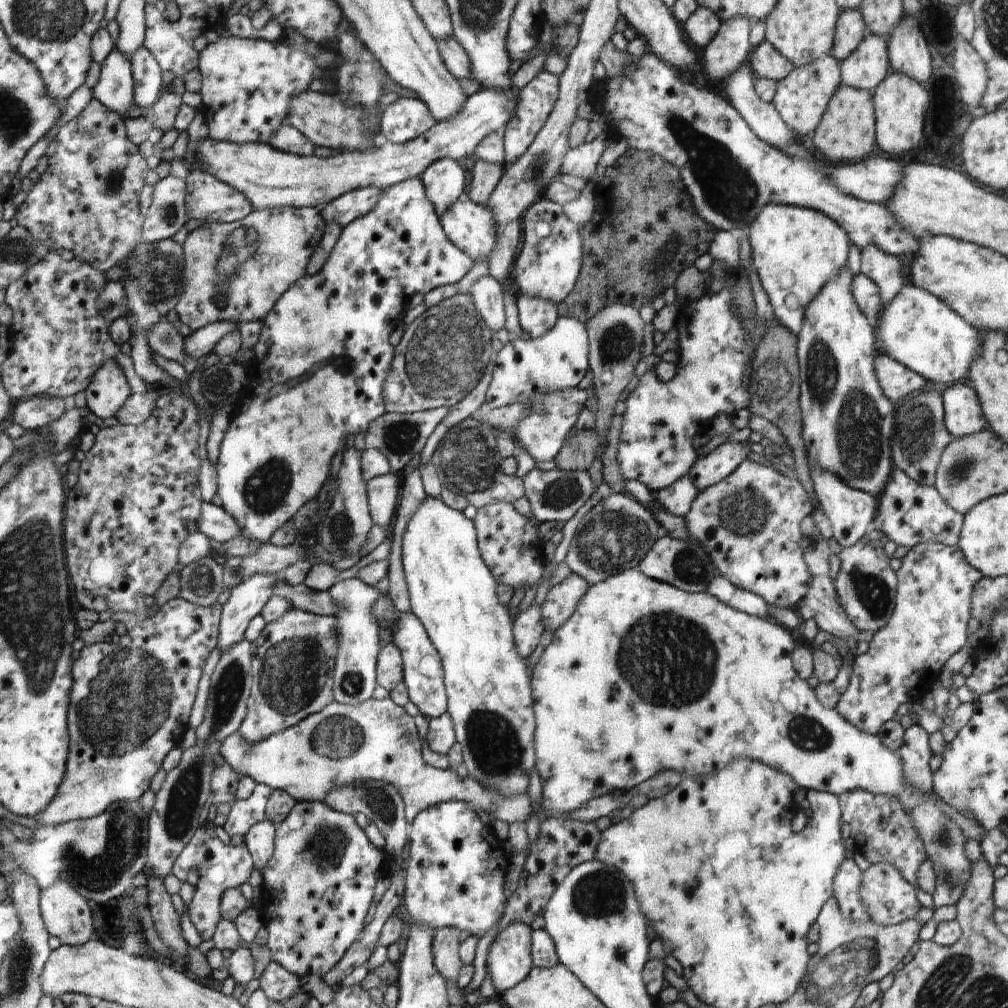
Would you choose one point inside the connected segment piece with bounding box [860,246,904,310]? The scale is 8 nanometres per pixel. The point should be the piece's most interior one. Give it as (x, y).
(884, 270)

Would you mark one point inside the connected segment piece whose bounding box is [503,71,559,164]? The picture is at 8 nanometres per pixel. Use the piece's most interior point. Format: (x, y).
(536, 100)

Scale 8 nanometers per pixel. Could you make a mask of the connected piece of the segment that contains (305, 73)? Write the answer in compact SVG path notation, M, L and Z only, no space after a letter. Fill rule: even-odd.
M222 36L207 44L200 52L201 60L198 71L202 76L200 96L202 96L202 114L204 121L210 129L209 138L216 142L234 142L236 144L270 144L272 134L282 128L290 116L290 102L294 96L304 93L308 88L308 82L312 80L312 74L316 66L312 64L310 56L314 58L322 51L322 44L307 41L304 50L288 48L281 40L267 42L252 38L242 39L239 37Z

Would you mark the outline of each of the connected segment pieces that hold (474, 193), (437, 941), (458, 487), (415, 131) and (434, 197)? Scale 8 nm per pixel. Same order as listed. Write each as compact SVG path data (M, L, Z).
M478 159L472 168L472 186L467 198L478 205L487 206L490 196L497 189L498 182L501 182L502 171L503 167L498 164Z
M440 928L434 938L434 958L438 972L446 978L446 982L458 982L458 970L462 968L459 956L461 930L458 928Z
M471 417L450 428L432 462L442 487L464 496L470 505L479 510L496 501L514 503L524 498L526 488L523 478L506 474L506 458L502 458L498 452L496 438L502 432Z
M403 98L388 104L381 116L380 135L390 143L405 144L436 125L432 112L418 98Z
M442 158L441 161L434 162L421 176L426 186L426 194L434 204L438 218L441 218L450 209L450 204L454 204L464 192L464 170L458 166L458 161Z

